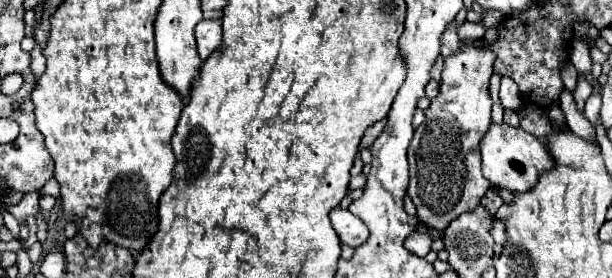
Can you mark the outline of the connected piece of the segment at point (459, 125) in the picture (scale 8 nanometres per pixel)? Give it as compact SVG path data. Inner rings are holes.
M461 40L457 54L445 58L441 94L425 110L425 122L415 130L409 146L411 182L407 194L417 206L417 218L435 230L445 230L451 220L473 210L491 186L481 174L479 142L491 124L489 78L495 54L477 40Z

